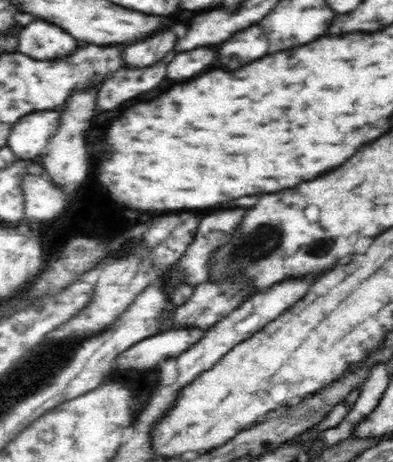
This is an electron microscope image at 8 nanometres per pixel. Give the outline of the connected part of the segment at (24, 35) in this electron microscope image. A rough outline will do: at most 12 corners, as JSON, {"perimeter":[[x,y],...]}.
{"perimeter":[[31,20],[17,35],[18,53],[64,58],[77,48],[69,32]]}

